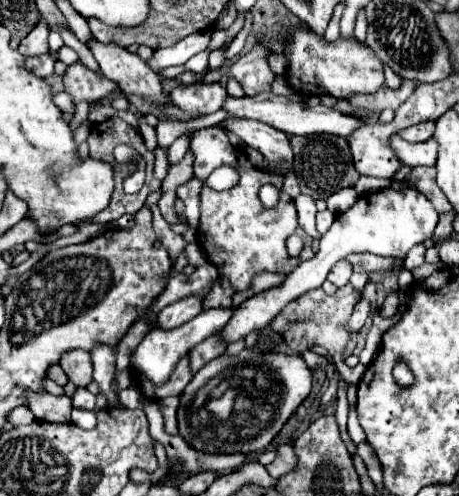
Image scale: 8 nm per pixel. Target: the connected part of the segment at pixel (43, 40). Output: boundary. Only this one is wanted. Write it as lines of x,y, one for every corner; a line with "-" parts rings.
41,19
41,21
37,23
37,27
21,41
19,53
21,53
23,57
39,57
39,55
47,53
47,51
49,51
47,35
49,35
49,27
47,27
47,23

